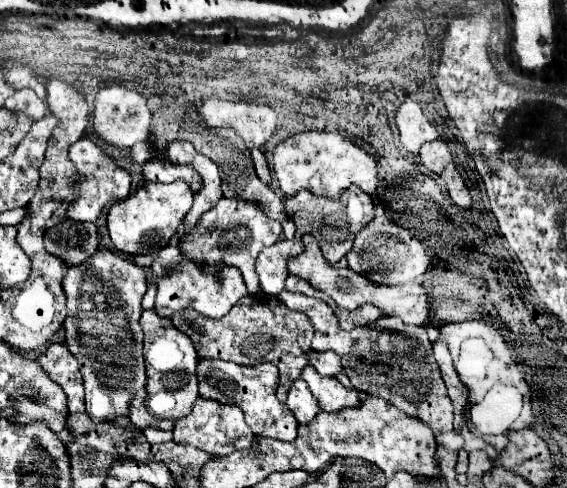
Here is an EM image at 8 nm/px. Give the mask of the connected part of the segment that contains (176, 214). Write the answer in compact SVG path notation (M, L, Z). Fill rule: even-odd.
M174 181L168 185L144 183L136 193L118 201L108 211L108 233L114 247L130 255L148 255L168 245L168 241L178 233L178 227L184 223L184 217L192 207L192 197L194 193L186 181Z

